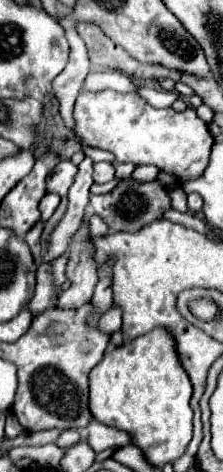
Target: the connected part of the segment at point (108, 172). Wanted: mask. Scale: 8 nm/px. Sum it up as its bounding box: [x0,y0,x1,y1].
[94,163,114,183]

